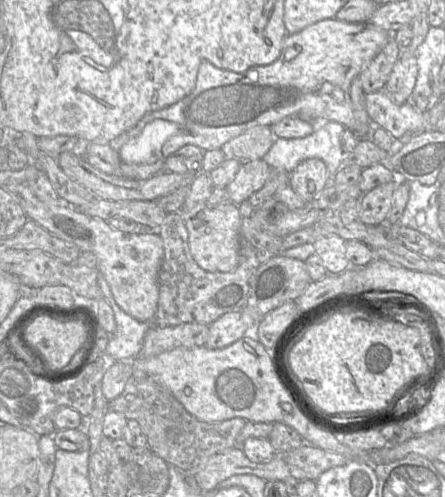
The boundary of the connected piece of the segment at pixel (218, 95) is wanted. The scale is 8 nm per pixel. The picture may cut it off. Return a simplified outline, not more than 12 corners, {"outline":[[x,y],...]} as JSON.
{"outline":[[323,19],[110,142],[142,180],[295,114],[354,131],[353,78],[392,34]]}

